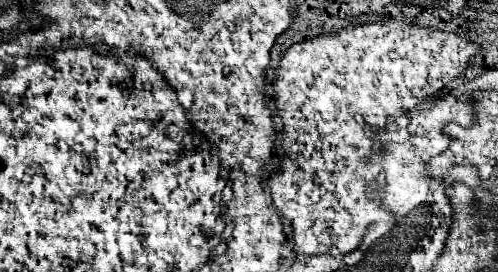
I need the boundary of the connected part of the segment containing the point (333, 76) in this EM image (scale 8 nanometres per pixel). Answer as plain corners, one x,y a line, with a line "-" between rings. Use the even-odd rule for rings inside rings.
383,20
377,24
345,28
335,34
323,34
293,44
285,52
273,82
277,114
283,120
285,132
283,162
281,172
271,176
269,186
277,210
291,220
297,254
337,256
359,246
367,224
377,222
387,214
379,204
385,188
385,176
375,172
367,162
371,152
381,150
381,142
407,140
409,134
405,128
409,124
409,110
425,102
435,92
445,90
477,52
477,44
461,40
455,34
427,32
427,28
399,20

